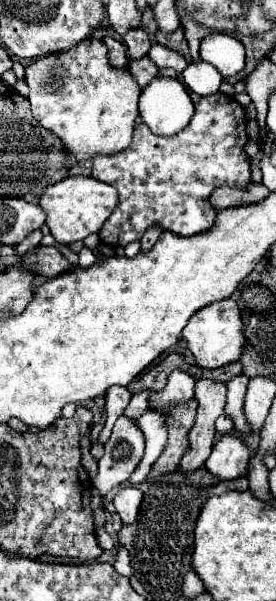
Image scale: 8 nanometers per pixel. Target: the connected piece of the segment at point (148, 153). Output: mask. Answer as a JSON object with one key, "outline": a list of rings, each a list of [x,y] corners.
{"outline":[[[224,93],[202,97],[190,125],[174,137],[152,135],[148,125],[138,123],[128,149],[92,157],[92,177],[116,187],[120,199],[98,235],[106,245],[124,247],[140,239],[150,225],[178,235],[208,229],[216,213],[208,203],[212,189],[218,185],[242,187],[250,181],[250,159],[244,153],[246,141],[244,107]]]}

